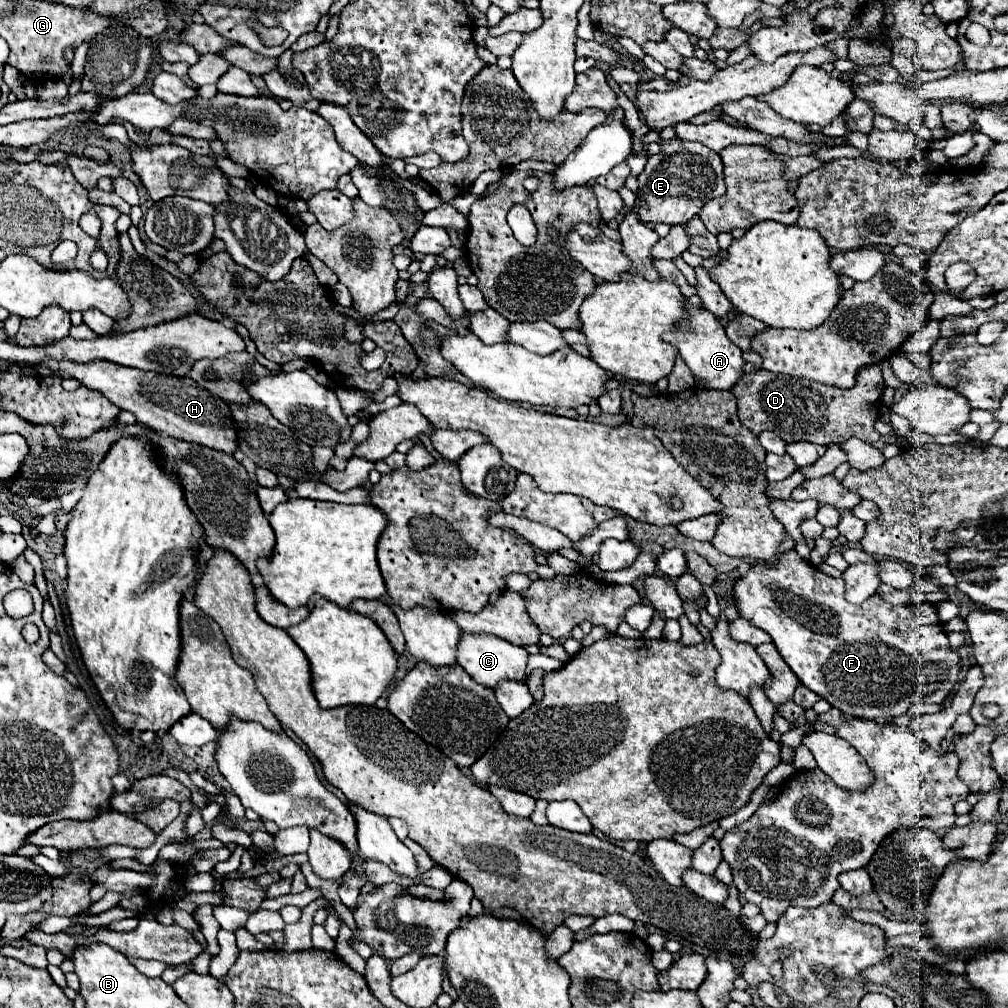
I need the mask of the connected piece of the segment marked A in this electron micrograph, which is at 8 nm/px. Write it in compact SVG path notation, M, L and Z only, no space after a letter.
M688 305L690 321L680 327L680 331L664 335L664 341L678 347L678 353L690 367L696 383L700 383L704 389L732 389L738 379L744 375L744 357L740 347L736 347L724 333L722 323L706 309L698 309Z

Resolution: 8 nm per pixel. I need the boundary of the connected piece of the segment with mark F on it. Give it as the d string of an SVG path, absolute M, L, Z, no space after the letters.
M786 551L772 565L754 565L746 577L738 579L734 585L740 615L770 633L772 643L796 677L834 709L858 719L888 725L894 717L904 715L910 705L944 703L960 681L960 665L958 657L950 651L936 607L928 601L920 605L892 605L878 593L862 605L852 605L846 603L844 591L846 583L842 583L842 577L834 579L824 575L810 561L800 559L796 551Z

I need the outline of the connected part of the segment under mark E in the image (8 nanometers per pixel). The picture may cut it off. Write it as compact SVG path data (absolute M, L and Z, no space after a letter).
M680 137L660 141L660 153L650 155L644 171L638 175L640 199L644 207L638 211L642 223L688 223L700 213L700 209L720 195L724 195L722 159L718 153L702 143L684 141Z

